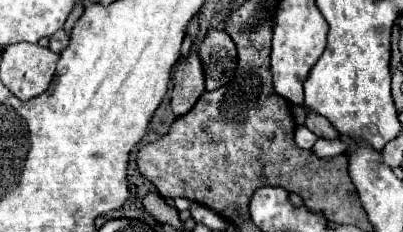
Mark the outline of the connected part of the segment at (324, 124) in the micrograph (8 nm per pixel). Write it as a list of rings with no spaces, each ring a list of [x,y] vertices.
[[[307,110],[305,126],[307,126],[309,130],[313,130],[319,138],[329,138],[329,140],[339,138],[339,134],[335,132],[335,128],[331,128],[331,124],[329,124],[321,114],[317,114],[317,112],[313,112],[313,110]]]

